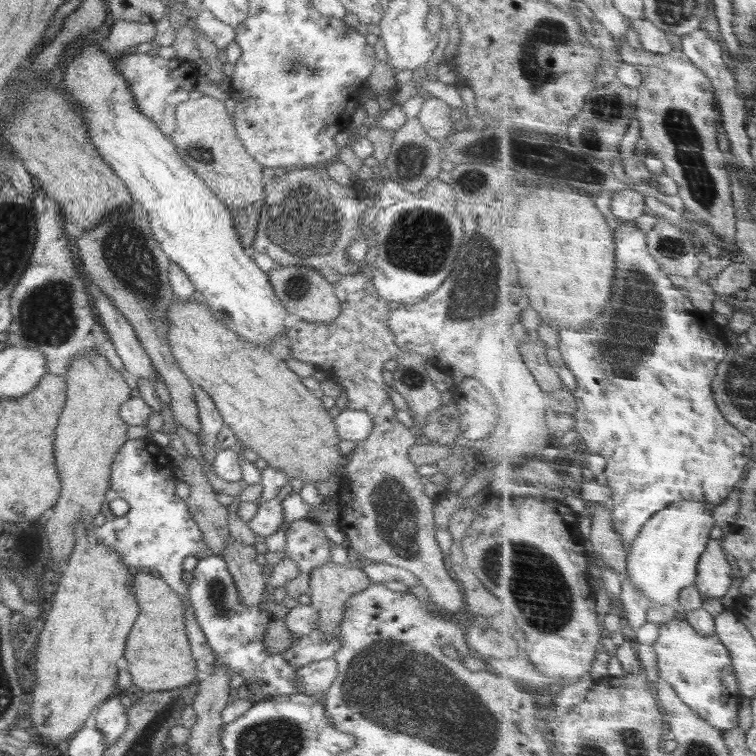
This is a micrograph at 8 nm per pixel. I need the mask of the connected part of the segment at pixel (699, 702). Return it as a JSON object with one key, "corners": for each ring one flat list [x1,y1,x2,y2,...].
{"corners":[[677,617,661,625,660,638,653,648,659,658,659,676,673,684,686,704,718,728,732,730,740,726,740,706,745,696,741,692,732,652,720,635,705,635,686,619]]}

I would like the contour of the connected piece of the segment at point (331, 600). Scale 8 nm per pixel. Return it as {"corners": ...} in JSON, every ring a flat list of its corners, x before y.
{"corners":[[329,560,322,566,314,567,309,580,311,605,317,610,319,616,319,630,325,636,333,636,339,628,339,622,342,620,346,601,357,592,362,592,368,588,371,580,363,571,361,566,356,566,354,562,349,564,336,564]]}

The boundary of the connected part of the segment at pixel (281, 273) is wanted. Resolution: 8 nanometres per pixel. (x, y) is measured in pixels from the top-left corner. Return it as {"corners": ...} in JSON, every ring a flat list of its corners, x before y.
{"corners":[[275,266,267,272,275,295,280,299,289,314,294,314,304,322,328,324,341,311,340,301,336,296,333,284,322,274,309,266]]}

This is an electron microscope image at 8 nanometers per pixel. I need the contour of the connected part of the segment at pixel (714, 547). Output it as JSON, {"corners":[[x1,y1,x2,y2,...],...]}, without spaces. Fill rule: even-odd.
{"corners":[[712,539,702,555,697,583,705,598,720,599,732,588,734,568,726,553,722,539]]}

